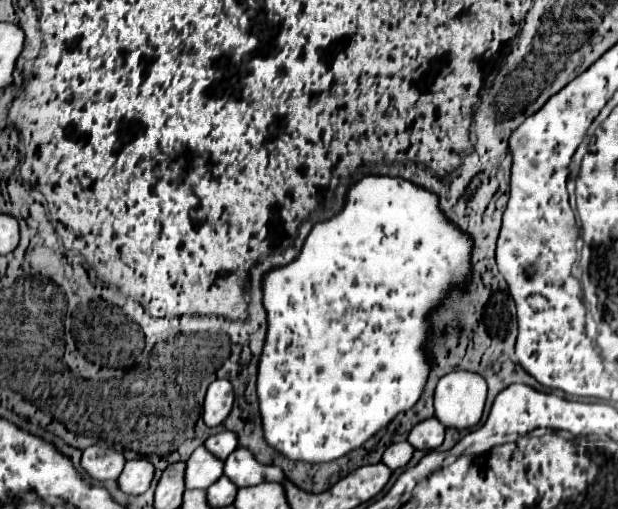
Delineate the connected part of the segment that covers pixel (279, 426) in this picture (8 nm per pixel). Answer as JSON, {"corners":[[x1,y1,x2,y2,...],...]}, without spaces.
{"corners":[[367,175,349,189,347,201,341,213,313,227,299,257,293,263,271,269,263,277,263,305,267,309,269,329,267,329,267,343,265,343,261,361,259,361,257,393,259,393,265,441,273,449,283,453,287,459,307,461,307,463,335,461,343,457,345,453,361,447,381,427,385,427,397,413,411,409,421,397,423,385,429,375,429,361,423,351,427,345,427,329,429,329,429,323,425,317,429,315,433,307,441,303,441,299,445,297,445,291,449,291,451,285,463,283,463,279,469,275,469,255,471,255,471,245,473,245,467,233,463,233,459,227,455,227,451,221,445,219,437,203,439,203,437,195,413,185,411,181,405,181,399,177]]}

